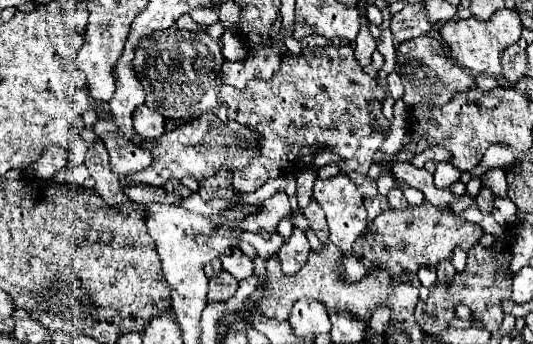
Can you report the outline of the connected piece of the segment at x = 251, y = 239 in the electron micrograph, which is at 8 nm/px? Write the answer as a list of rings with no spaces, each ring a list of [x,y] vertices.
[[[248,231],[243,233],[242,239],[252,245],[257,255],[264,259],[268,259],[273,254],[277,253],[284,242],[277,231],[272,235],[272,239],[269,241],[265,241],[260,234],[250,233]]]

